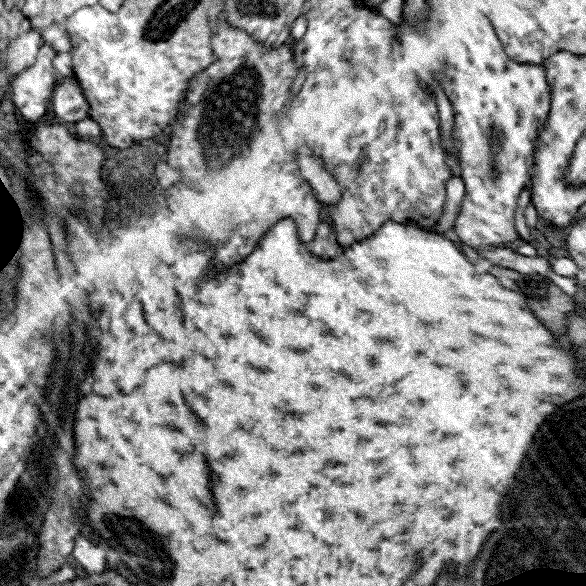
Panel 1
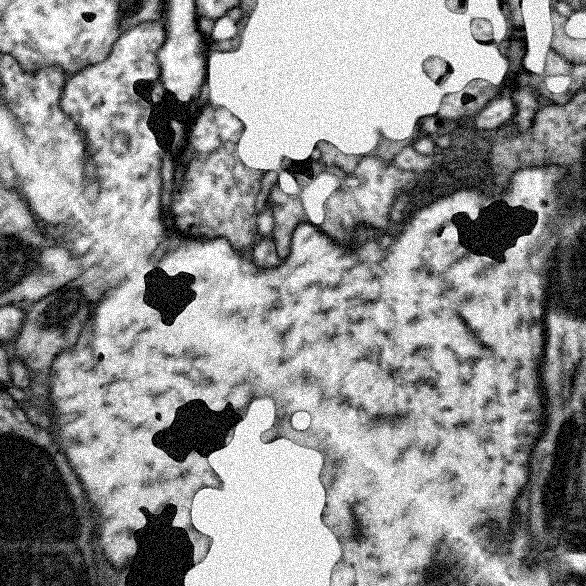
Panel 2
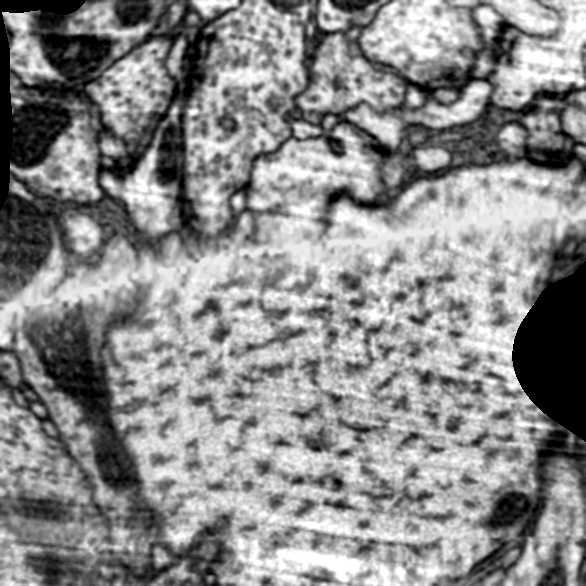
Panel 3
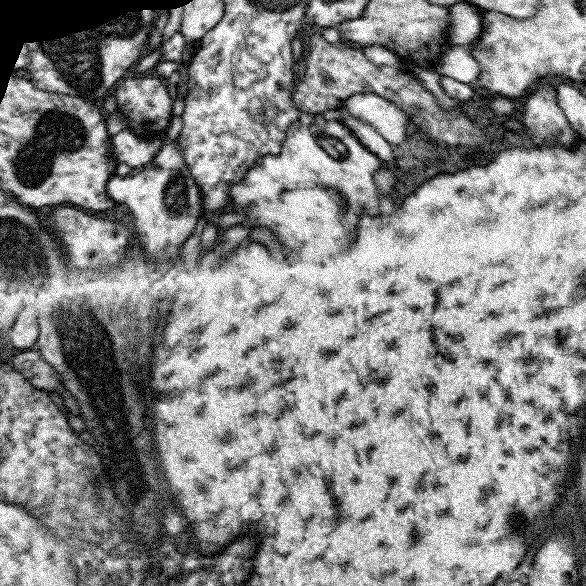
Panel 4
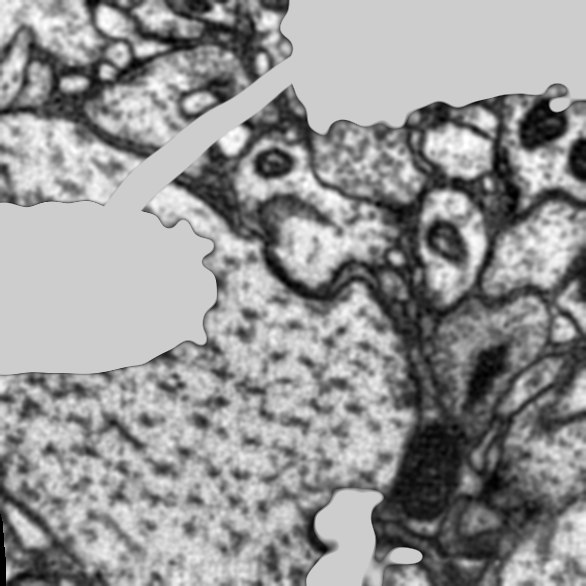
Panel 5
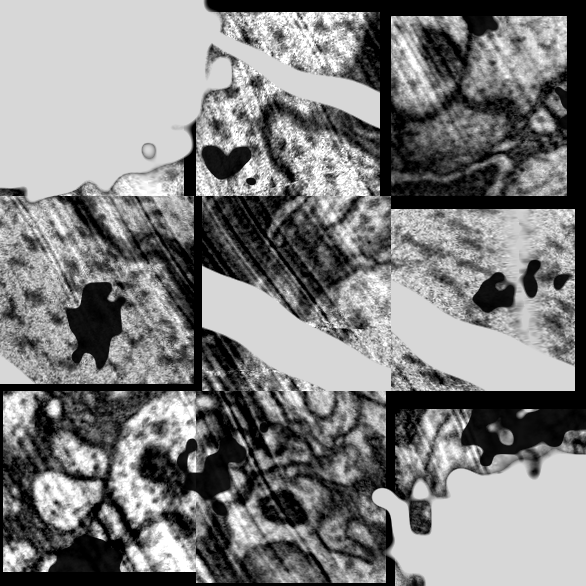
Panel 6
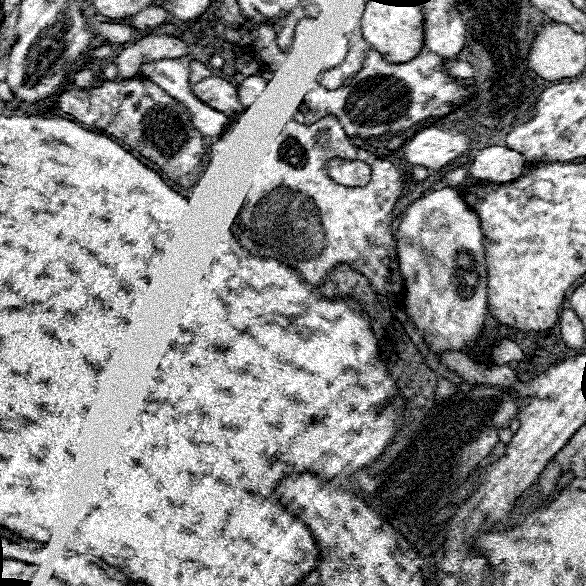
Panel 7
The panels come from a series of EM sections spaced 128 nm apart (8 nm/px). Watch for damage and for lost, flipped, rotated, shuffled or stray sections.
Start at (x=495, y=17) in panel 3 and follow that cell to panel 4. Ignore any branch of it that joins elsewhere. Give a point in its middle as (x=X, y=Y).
(x=465, y=26)

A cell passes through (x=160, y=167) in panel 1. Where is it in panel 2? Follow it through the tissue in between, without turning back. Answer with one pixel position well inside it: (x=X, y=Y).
(x=406, y=160)

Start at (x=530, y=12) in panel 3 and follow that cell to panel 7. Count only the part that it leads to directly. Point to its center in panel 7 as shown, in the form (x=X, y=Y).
(x=116, y=1)

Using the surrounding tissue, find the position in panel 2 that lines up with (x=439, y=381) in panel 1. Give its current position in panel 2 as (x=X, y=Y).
(x=148, y=390)

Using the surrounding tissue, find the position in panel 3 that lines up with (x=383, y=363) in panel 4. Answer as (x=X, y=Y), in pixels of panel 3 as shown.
(x=377, y=377)

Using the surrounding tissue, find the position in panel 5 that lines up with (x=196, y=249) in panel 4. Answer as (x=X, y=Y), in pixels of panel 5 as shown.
(x=420, y=275)

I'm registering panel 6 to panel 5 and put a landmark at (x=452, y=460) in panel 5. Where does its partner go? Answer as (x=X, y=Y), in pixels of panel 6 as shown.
(x=255, y=242)

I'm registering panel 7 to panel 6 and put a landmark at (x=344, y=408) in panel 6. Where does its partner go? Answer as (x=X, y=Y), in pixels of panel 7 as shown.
(x=359, y=60)

